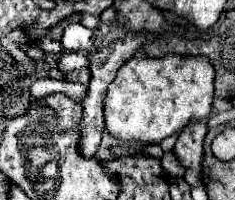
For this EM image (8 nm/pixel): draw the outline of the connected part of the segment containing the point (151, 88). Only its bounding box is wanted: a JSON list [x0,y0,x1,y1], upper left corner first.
[105,55,213,143]

